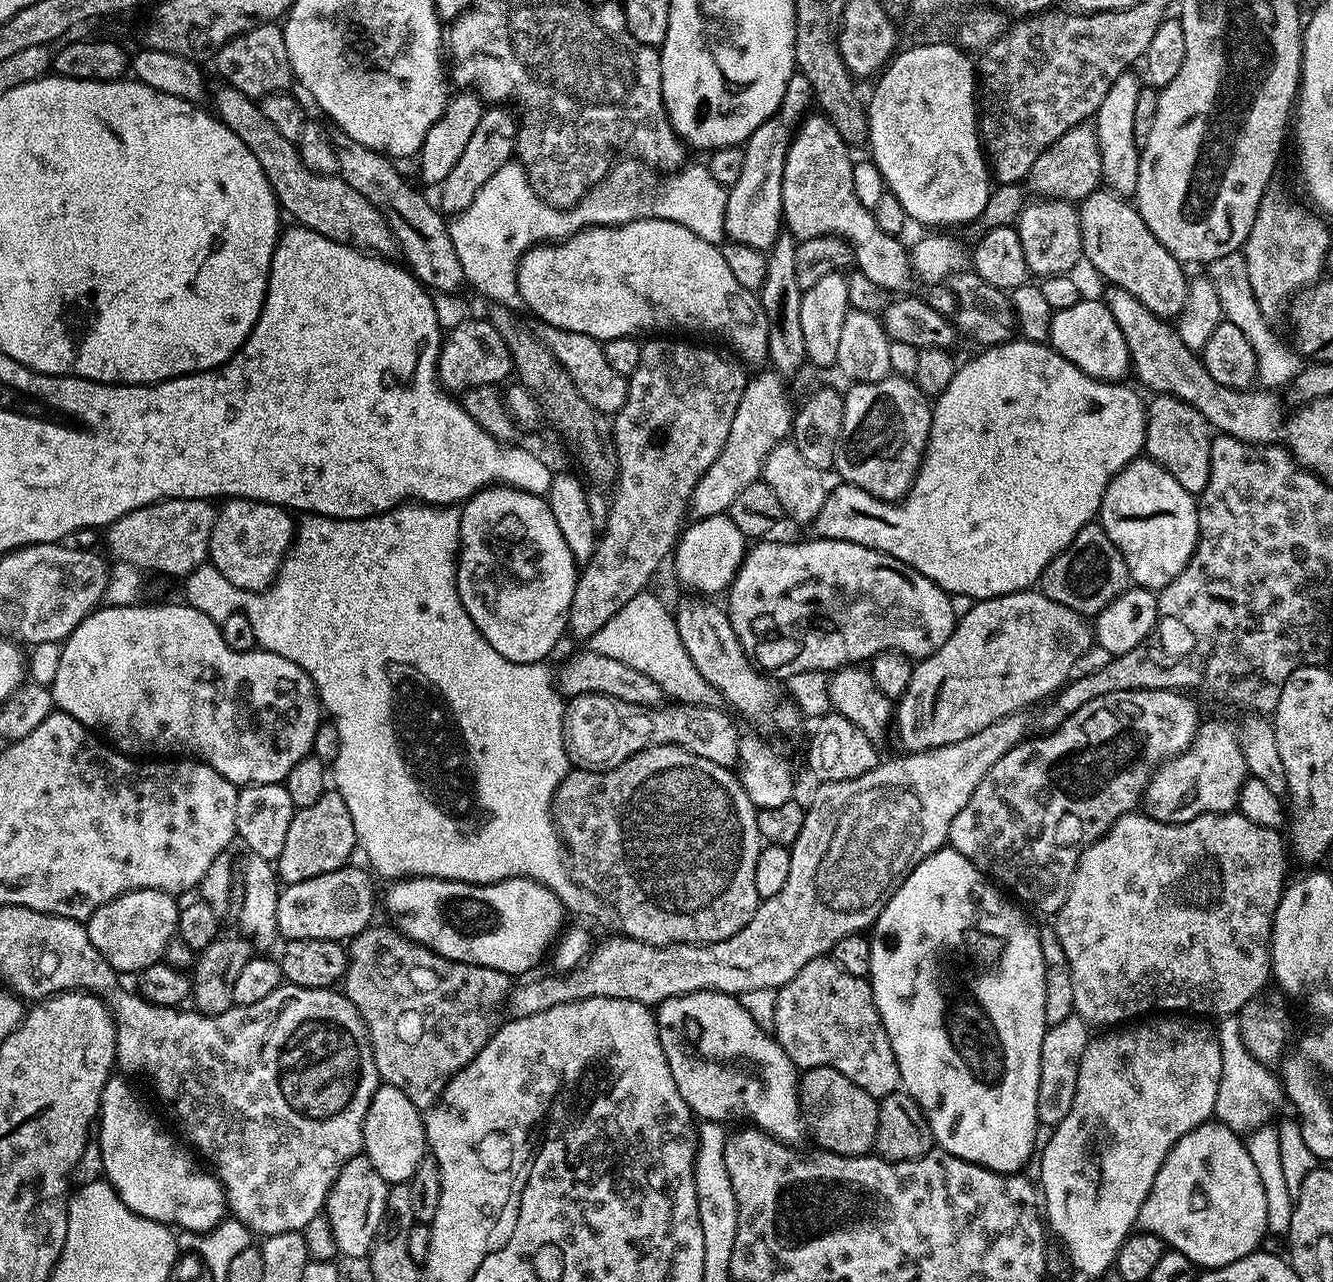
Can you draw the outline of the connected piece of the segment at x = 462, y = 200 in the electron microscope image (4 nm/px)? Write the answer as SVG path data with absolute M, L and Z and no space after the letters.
M500 106L491 107L481 116L474 134L470 134L470 142L466 142L466 150L462 150L462 158L458 158L454 170L450 170L450 174L446 174L444 183L439 185L440 204L438 203L438 208L441 213L465 212L470 206L470 202L474 202L478 190L482 190L482 186L486 186L486 182L492 175L513 155L513 137L508 137L504 132L515 133L518 125L516 126L515 122L498 107Z

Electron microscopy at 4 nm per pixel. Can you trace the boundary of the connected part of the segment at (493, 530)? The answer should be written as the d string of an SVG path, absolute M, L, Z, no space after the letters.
M488 486L477 492L475 496L468 497L460 514L460 550L456 561L456 589L466 614L470 614L474 626L478 626L486 642L490 642L490 646L494 646L494 650L498 650L502 658L519 664L538 664L547 661L546 658L551 654L552 647L559 642L560 635L565 635L568 607L572 605L577 579L578 561L570 554L570 546L566 546L566 538L562 538L562 530L558 530L558 522L543 495L525 492L521 488L511 486Z

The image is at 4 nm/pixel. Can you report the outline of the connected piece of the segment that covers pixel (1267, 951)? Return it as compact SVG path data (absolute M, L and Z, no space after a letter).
M1236 810L1207 812L1206 815L1196 816L1184 824L1163 824L1143 814L1137 816L1125 814L1111 821L1107 831L1097 835L1096 839L1079 853L1079 859L1072 869L1072 877L1068 882L1064 904L1054 916L1056 937L1062 950L1066 950L1066 962L1072 975L1075 1015L1089 1026L1095 1024L1116 1026L1121 1022L1155 1013L1157 1010L1187 1010L1204 1018L1212 1018L1208 1016L1228 1018L1239 1013L1241 1008L1245 1008L1260 994L1258 993L1260 987L1267 982L1268 976L1270 980L1272 917L1276 915L1276 908L1286 888L1286 881L1284 882L1286 844L1281 833L1275 827L1256 824Z

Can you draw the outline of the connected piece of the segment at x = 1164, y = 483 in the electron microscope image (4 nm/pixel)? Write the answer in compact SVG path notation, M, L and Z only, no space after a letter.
M1151 458L1131 460L1112 477L1100 503L1098 523L1122 554L1131 583L1149 590L1165 588L1198 547L1200 517L1193 493L1182 490Z

